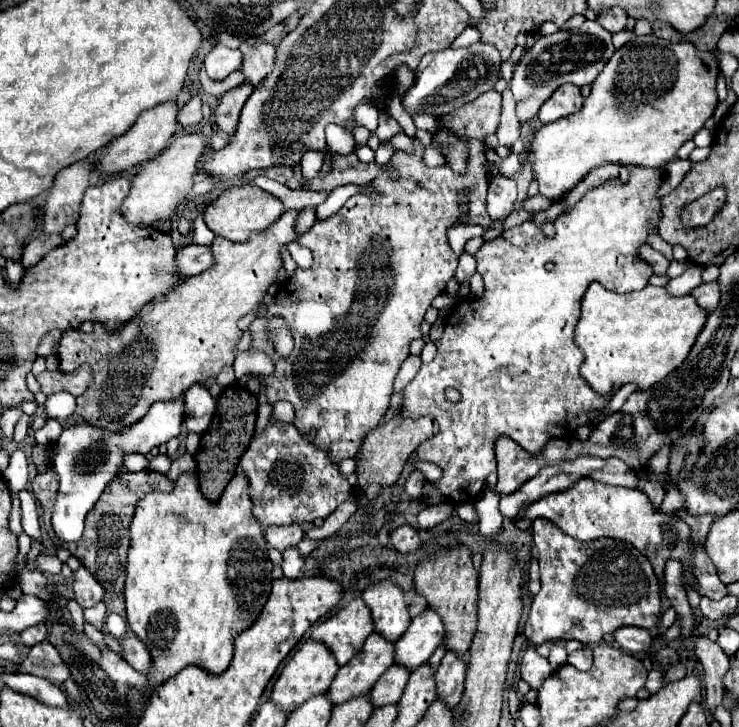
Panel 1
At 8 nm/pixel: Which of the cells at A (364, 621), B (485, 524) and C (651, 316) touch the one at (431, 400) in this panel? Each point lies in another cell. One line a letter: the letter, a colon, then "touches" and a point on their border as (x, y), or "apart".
A: apart
B: touches (479, 494)
C: touches (577, 322)

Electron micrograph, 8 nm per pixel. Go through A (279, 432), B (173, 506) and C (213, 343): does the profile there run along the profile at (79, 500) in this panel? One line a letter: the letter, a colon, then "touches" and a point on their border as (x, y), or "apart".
A: apart
B: apart
C: touches (133, 422)

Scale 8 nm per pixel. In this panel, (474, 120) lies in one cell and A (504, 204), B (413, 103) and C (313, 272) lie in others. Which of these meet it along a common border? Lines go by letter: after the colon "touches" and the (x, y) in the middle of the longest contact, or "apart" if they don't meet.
A: apart
B: touches (467, 102)
C: touches (462, 136)

